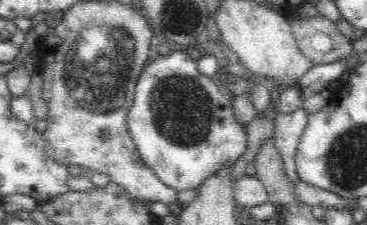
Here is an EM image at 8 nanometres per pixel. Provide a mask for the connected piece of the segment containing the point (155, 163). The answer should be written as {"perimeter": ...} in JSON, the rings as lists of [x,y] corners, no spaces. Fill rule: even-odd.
{"perimeter":[[[181,48],[170,53],[146,59],[147,63],[138,77],[133,107],[126,117],[128,134],[136,145],[138,157],[154,172],[160,182],[179,191],[195,190],[202,181],[224,165],[234,163],[246,151],[245,127],[236,122],[232,112],[232,99],[214,78],[201,75],[197,63]]]}

